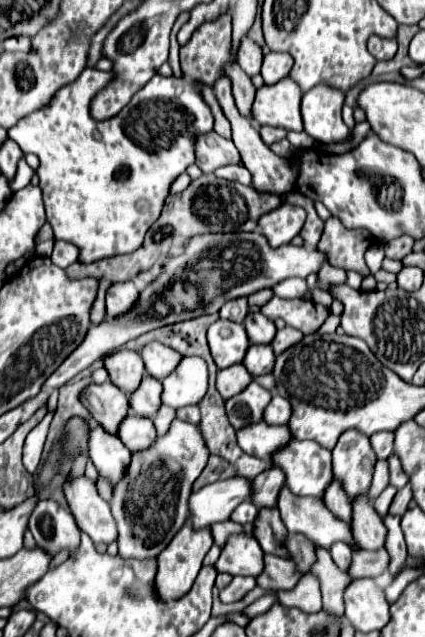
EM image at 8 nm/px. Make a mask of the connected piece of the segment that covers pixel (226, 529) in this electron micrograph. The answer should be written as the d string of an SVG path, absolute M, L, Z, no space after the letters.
M232 520L212 524L212 538L214 538L214 544L218 544L220 548L224 548L224 542L228 542L228 538L232 534L254 534L254 526L252 524L242 526L242 524L236 524Z

